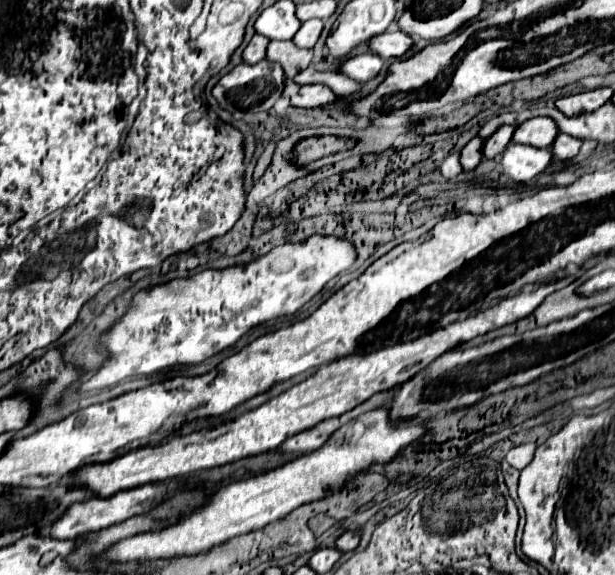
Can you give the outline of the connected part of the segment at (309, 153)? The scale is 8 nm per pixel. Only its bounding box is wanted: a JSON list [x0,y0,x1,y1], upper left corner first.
[295,135,357,165]

